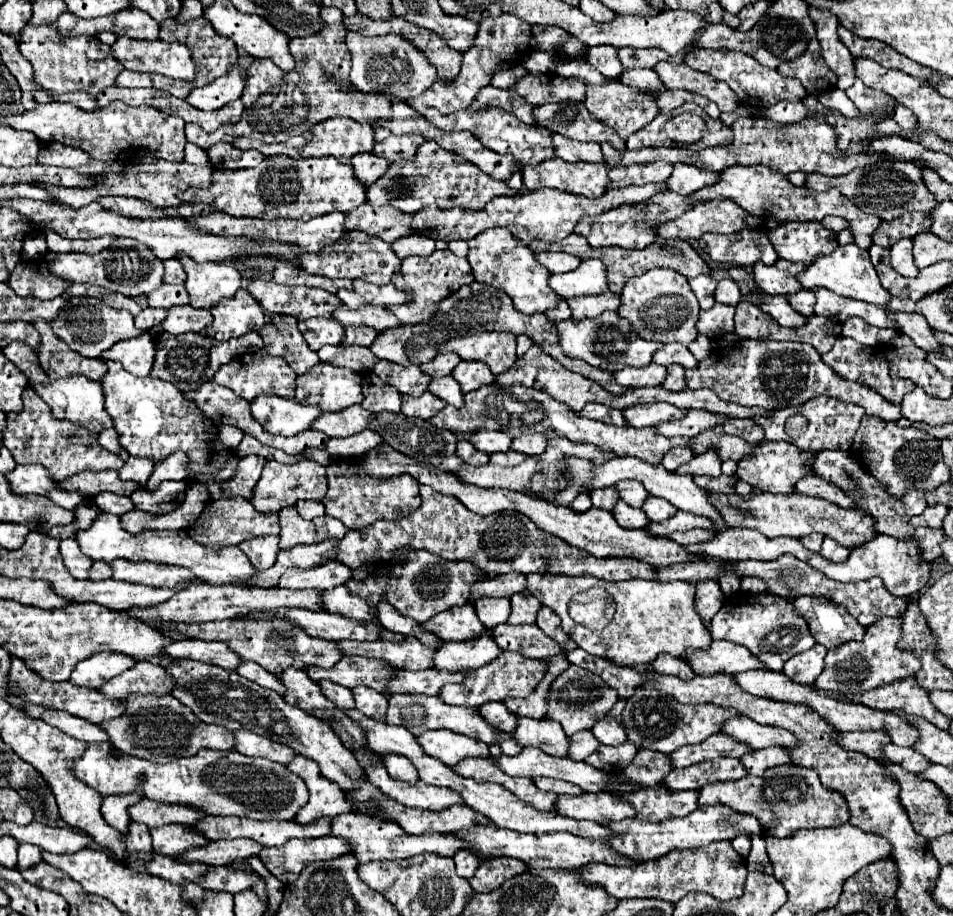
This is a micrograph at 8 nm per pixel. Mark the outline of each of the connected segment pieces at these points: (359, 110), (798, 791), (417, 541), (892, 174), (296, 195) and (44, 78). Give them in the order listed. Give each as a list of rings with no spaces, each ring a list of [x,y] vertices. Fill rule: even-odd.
[[[322,8],[320,12],[322,20],[324,20],[324,30],[306,38],[294,38],[292,40],[292,56],[298,56],[298,66],[292,72],[284,72],[280,70],[272,60],[268,58],[256,58],[250,68],[248,68],[248,80],[246,80],[246,88],[242,94],[244,100],[244,114],[238,124],[228,124],[228,126],[220,126],[220,130],[216,132],[204,132],[200,126],[194,123],[185,124],[186,139],[188,142],[208,150],[212,144],[222,142],[226,138],[226,142],[232,142],[234,136],[238,136],[240,132],[248,138],[258,138],[262,142],[286,142],[290,136],[296,134],[304,134],[306,130],[310,130],[316,122],[334,118],[334,116],[346,116],[352,118],[356,122],[374,122],[378,118],[388,116],[388,100],[382,96],[372,96],[372,94],[362,94],[362,92],[354,92],[348,94],[344,90],[340,90],[342,82],[349,82],[349,73],[351,69],[351,56],[346,44],[344,44],[344,36],[346,36],[346,26],[344,26],[344,14],[338,8]],[[330,74],[336,74],[336,80],[330,80]]]
[[[794,764],[768,768],[768,776],[744,776],[734,782],[720,782],[702,786],[698,792],[698,806],[714,806],[724,804],[740,814],[756,816],[762,832],[788,838],[800,828],[832,828],[848,822],[848,806],[846,800],[832,790],[826,790],[818,774],[808,768],[800,768]]]
[[[420,486],[422,504],[400,520],[380,520],[372,524],[368,530],[350,530],[342,540],[326,540],[314,546],[294,546],[290,550],[280,550],[278,560],[272,568],[258,572],[254,582],[256,586],[268,588],[276,586],[280,576],[286,568],[312,568],[328,562],[330,558],[340,560],[342,564],[350,566],[352,570],[366,564],[382,564],[390,558],[390,552],[398,546],[412,546],[414,550],[428,550],[436,556],[446,560],[466,560],[478,566],[488,574],[506,574],[506,572],[520,572],[520,574],[564,574],[564,576],[596,576],[602,580],[630,580],[630,578],[648,578],[654,580],[654,570],[646,562],[634,558],[596,558],[586,550],[576,546],[568,546],[562,538],[556,538],[544,530],[540,530],[528,516],[516,512],[498,512],[490,516],[480,516],[470,512],[460,500],[452,496],[444,496],[432,486]]]
[[[882,160],[872,166],[856,168],[844,176],[824,176],[824,174],[808,174],[806,186],[824,192],[828,188],[838,188],[846,198],[850,198],[860,210],[866,214],[874,214],[882,220],[894,220],[906,212],[930,212],[936,206],[936,198],[924,186],[922,168],[914,162],[896,162],[896,160]]]
[[[268,156],[256,168],[246,170],[214,170],[212,184],[208,188],[190,188],[178,194],[182,202],[204,202],[214,206],[220,212],[230,216],[248,216],[248,218],[262,218],[262,220],[276,220],[276,218],[296,218],[296,220],[310,220],[330,212],[348,212],[356,206],[366,202],[366,190],[358,182],[350,164],[342,164],[336,158],[290,158],[290,156]]]
[[[54,24],[46,26],[24,26],[22,38],[20,38],[20,52],[26,60],[34,66],[34,78],[36,82],[54,94],[62,92],[74,92],[84,90],[92,96],[96,96],[102,88],[112,86],[116,76],[124,70],[116,58],[112,58],[110,46],[102,44],[98,38],[78,36],[78,38],[64,38]]]

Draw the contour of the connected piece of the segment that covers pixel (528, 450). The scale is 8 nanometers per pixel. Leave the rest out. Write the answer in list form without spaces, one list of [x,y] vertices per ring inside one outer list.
[[[524,434],[512,440],[512,450],[522,452],[526,456],[538,456],[546,450],[546,444],[548,440],[544,438],[544,434]]]

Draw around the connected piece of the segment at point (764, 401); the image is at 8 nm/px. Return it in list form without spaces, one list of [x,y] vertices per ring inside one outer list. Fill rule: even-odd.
[[[740,340],[734,346],[728,346],[728,356],[712,354],[700,361],[696,369],[686,369],[686,386],[692,390],[710,388],[726,402],[736,402],[740,406],[760,406],[766,410],[798,406],[816,396],[832,396],[840,402],[862,406],[868,416],[876,416],[888,422],[902,418],[898,404],[886,402],[880,394],[860,382],[840,378],[822,362],[814,346],[802,342]]]

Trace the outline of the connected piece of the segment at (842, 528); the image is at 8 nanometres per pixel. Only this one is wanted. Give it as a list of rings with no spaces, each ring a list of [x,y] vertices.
[[[756,492],[748,500],[740,498],[738,494],[730,494],[730,496],[710,494],[710,500],[720,510],[720,514],[724,514],[724,520],[728,522],[728,526],[754,528],[768,538],[776,538],[776,536],[802,538],[806,534],[820,532],[824,536],[834,538],[842,546],[856,548],[856,546],[862,546],[864,542],[868,542],[876,536],[876,532],[872,528],[872,524],[874,524],[872,518],[868,518],[868,514],[864,514],[862,510],[844,510],[832,502],[826,502],[820,498],[810,498],[810,496],[804,496],[798,492],[792,492],[788,496],[786,494]]]

